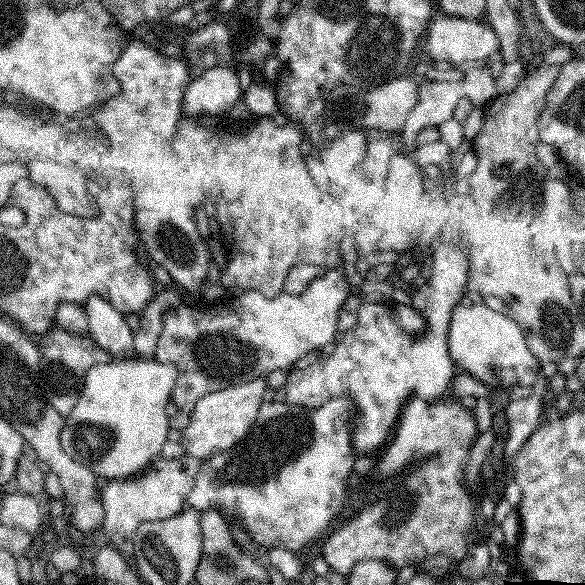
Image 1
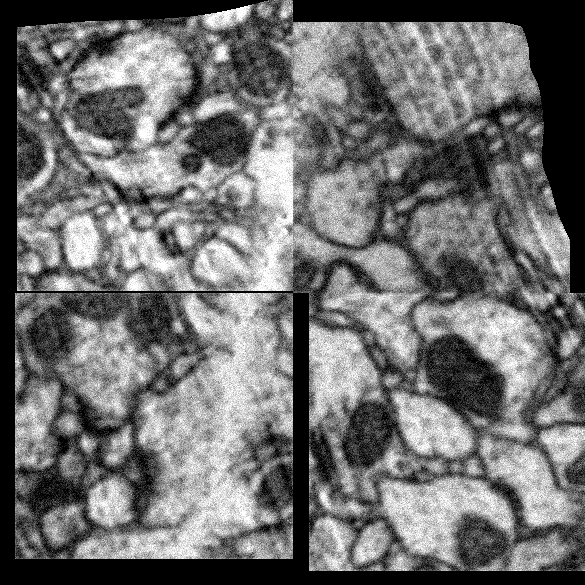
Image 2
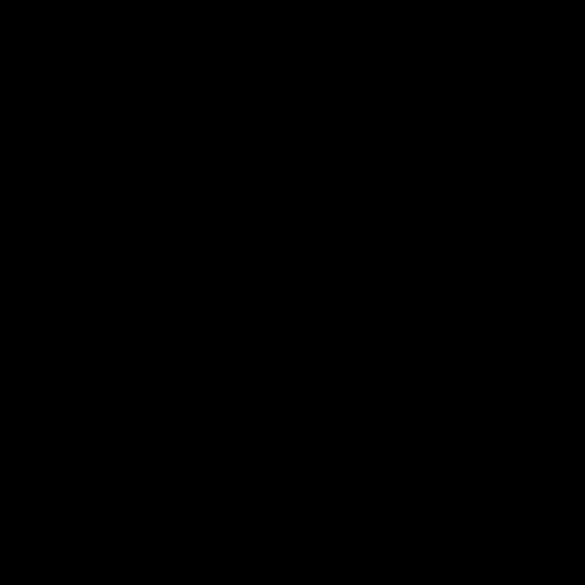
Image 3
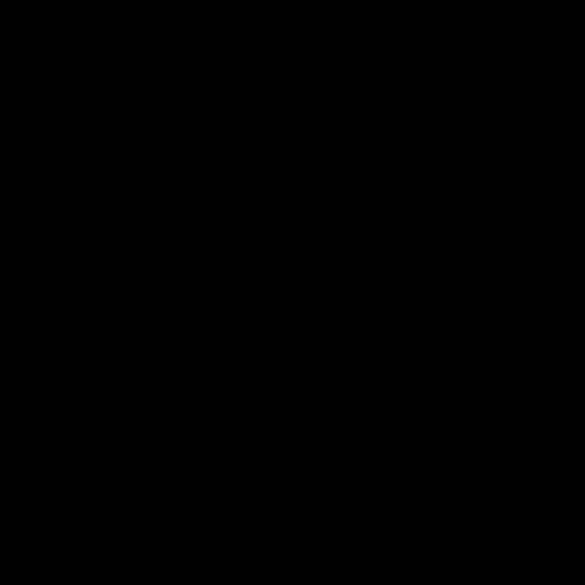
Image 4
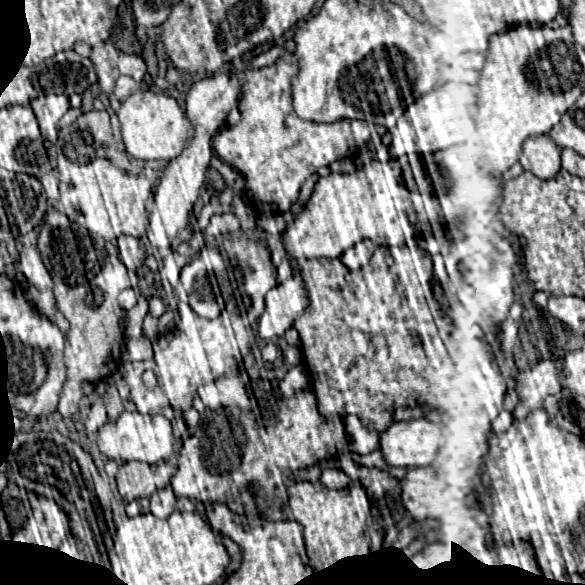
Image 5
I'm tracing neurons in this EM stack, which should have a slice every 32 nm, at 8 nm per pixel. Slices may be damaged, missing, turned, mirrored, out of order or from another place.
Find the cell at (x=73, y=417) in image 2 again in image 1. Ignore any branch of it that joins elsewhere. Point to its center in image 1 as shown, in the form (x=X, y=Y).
(x=270, y=3)

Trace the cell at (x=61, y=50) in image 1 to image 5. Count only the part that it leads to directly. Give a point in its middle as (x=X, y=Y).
(x=581, y=510)

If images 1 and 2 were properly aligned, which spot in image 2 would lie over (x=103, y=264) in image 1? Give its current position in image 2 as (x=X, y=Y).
(x=325, y=560)

